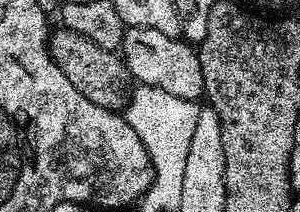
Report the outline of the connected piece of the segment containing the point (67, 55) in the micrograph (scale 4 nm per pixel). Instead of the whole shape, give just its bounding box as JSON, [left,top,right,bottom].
[49,26,133,113]

